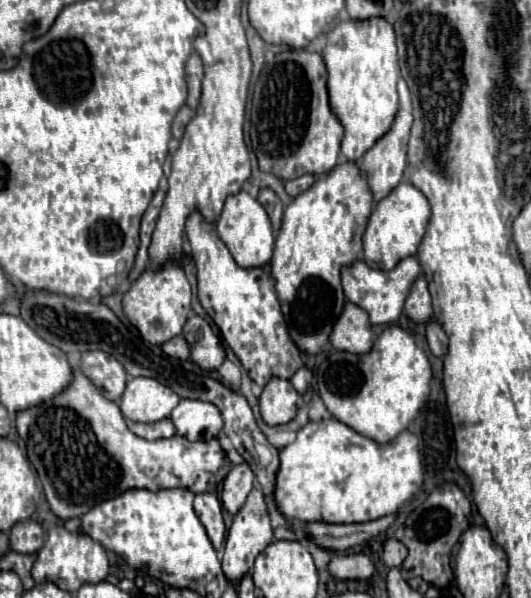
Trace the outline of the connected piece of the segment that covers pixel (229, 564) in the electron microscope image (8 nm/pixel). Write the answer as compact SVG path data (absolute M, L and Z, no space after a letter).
M254 489L248 495L248 501L240 509L240 513L234 517L234 523L232 523L230 531L228 531L226 551L224 551L224 557L222 557L222 569L224 569L226 577L230 581L238 581L240 575L246 575L252 569L252 563L254 563L256 555L264 547L268 547L268 543L272 543L272 541L274 541L274 529L272 529L272 523L270 523L264 493L260 489Z

